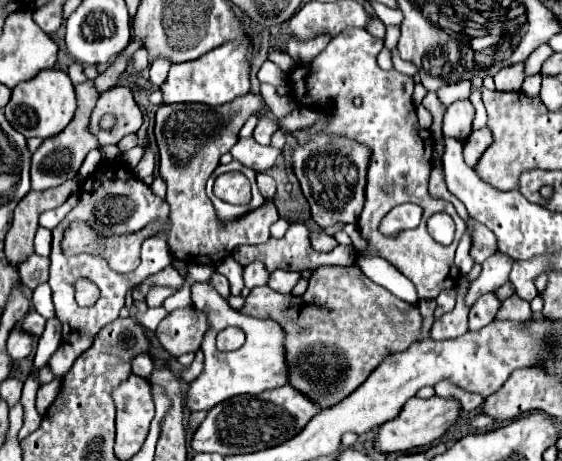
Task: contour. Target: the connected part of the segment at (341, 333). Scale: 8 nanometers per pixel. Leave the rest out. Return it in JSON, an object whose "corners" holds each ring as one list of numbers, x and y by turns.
{"corners":[[320,266,312,272,302,302,292,302,292,298,291,294,274,292,270,286,252,288,240,312,270,318,284,328,290,386,314,400,320,410,350,396,388,354,402,352,416,342,422,326,420,312,414,306,362,276,360,268]]}

